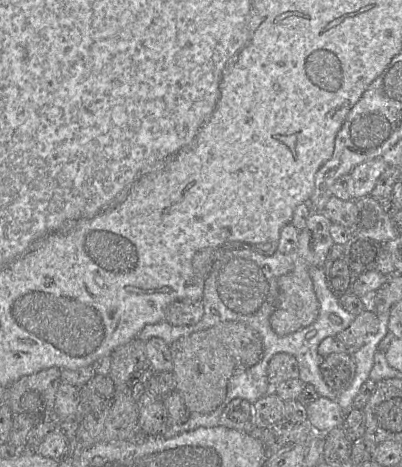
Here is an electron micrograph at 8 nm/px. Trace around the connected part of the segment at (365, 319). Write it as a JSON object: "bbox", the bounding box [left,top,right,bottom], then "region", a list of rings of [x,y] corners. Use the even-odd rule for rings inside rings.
{"bbox":[318,309,379,356],"region":[[[364,309],[346,329],[325,338],[318,346],[318,353],[322,356],[330,353],[354,354],[378,329],[379,319],[376,313]]]}

